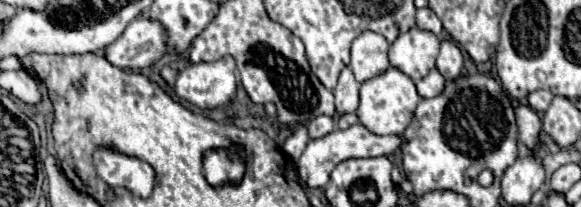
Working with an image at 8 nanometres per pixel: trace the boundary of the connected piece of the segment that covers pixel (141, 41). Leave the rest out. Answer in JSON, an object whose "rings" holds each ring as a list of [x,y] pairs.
{"rings":[[[138,16],[128,24],[124,34],[108,46],[106,58],[128,70],[140,70],[156,64],[168,54],[168,34],[158,20]]]}

